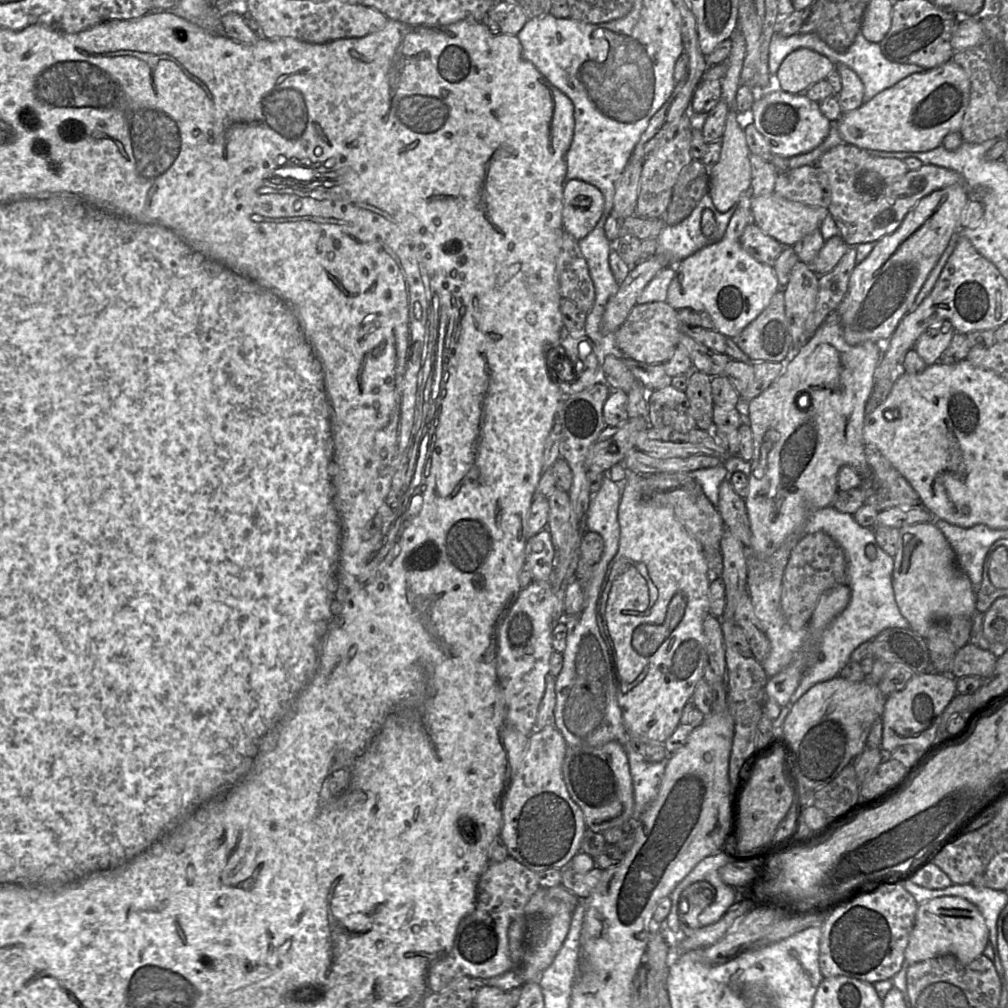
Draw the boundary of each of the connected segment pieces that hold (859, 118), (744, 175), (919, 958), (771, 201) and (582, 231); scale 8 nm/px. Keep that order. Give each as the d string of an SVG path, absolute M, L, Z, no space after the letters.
M952 60L930 70L920 73L914 73L902 79L894 86L885 89L875 95L871 100L863 102L863 104L855 110L843 113L837 120L837 128L843 143L856 146L864 150L878 150L886 152L926 152L930 151L942 144L943 138L952 132L959 132L963 116L967 109L970 98L970 81L965 71Z
M737 106L735 110L729 111L726 118L725 132L721 138L722 149L720 158L712 168L708 169L708 194L710 195L714 206L720 212L728 211L732 206L738 203L742 194L750 192L750 151L747 146L745 133L738 123L737 114Z
M943 896L931 899L918 906L905 962L913 965L934 957L953 955L967 965L983 954L989 942L989 930L976 905L958 896Z
M772 192L763 196L752 196L754 223L767 235L785 246L820 228L827 208L812 207L787 200Z
M578 179L565 182L562 204L564 230L577 241L597 225L604 211L604 196L592 184Z

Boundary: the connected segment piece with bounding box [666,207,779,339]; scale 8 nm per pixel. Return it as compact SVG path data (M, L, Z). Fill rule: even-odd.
M738 209L733 213L723 238L699 249L675 265L675 276L669 284L666 302L676 310L690 308L699 313L703 326L715 329L726 337L734 338L754 320L770 303L779 290L779 283L773 268L755 260L740 244L740 238L747 225Z

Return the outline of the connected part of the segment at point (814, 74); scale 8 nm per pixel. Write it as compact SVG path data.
M801 48L786 56L773 81L784 92L801 94L816 82L826 80L835 68L835 64L827 57Z

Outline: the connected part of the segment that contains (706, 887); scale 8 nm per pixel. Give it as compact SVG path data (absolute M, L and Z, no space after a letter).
M705 881L694 883L683 892L678 908L682 937L692 936L702 927L698 916L713 902L714 898L714 888Z

